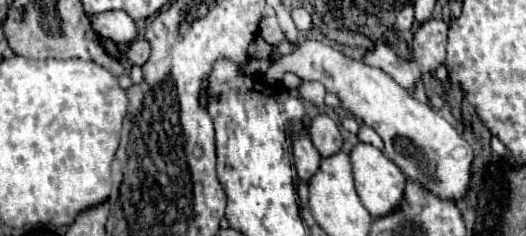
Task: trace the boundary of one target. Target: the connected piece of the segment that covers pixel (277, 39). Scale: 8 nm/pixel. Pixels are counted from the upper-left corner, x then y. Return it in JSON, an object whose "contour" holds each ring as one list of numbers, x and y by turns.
{"contour":[[265,17,265,19,261,19,261,23,259,23,259,35,269,43,269,45,279,45,285,37,283,37,283,31,281,31,281,27,279,27,279,23,277,23,277,17]]}

